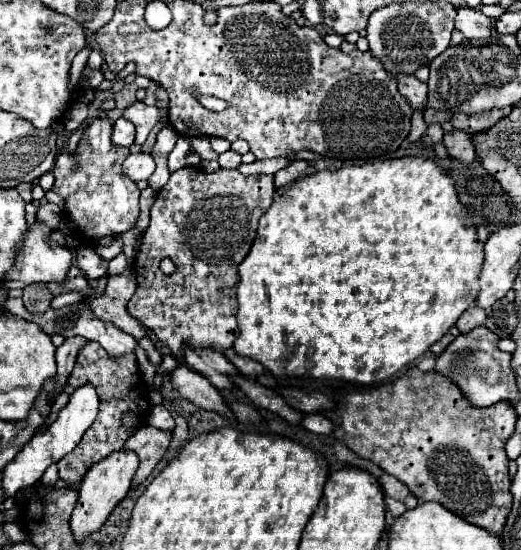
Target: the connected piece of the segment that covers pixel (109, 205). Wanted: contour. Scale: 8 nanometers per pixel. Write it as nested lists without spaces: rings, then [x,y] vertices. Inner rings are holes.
[[[99,117],[93,119],[81,135],[79,147],[75,155],[61,153],[57,157],[53,175],[55,185],[53,191],[65,197],[65,213],[75,223],[77,235],[95,239],[95,237],[113,237],[135,227],[139,217],[139,189],[137,185],[121,171],[123,161],[129,155],[127,147],[111,145],[111,129],[109,119]],[[79,163],[75,169],[73,165]]]

